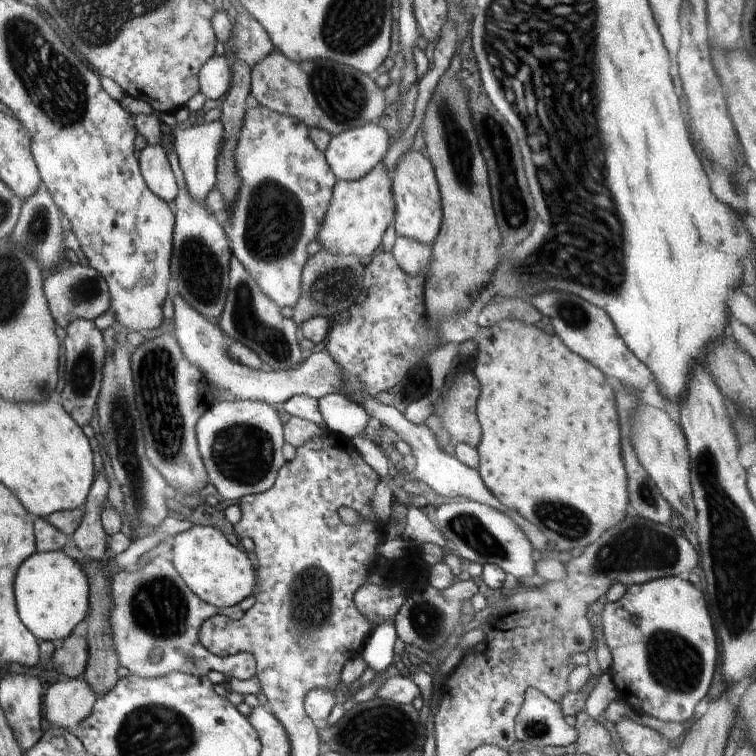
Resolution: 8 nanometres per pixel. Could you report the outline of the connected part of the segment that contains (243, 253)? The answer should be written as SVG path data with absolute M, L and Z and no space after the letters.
M262 105L245 111L238 142L234 148L234 164L238 169L240 188L234 206L225 210L227 218L220 223L228 239L231 254L240 260L242 266L250 272L252 280L258 284L258 288L270 300L274 300L274 304L278 304L280 309L286 306L294 308L302 294L300 280L309 259L308 244L316 240L318 228L324 222L337 182L336 176L332 174L324 153L314 146L309 137L309 128L303 122Z

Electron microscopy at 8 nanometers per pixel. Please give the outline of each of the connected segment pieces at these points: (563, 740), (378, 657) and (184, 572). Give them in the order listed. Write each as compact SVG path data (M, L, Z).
M536 688L526 690L514 732L518 741L541 752L546 746L570 746L578 738L576 728L567 724L560 705Z
M393 620L382 622L378 628L371 631L361 654L367 668L380 674L392 664L397 637Z
M194 524L190 530L173 536L170 541L173 550L170 560L176 572L200 600L220 608L234 606L254 594L257 574L252 562L218 529Z

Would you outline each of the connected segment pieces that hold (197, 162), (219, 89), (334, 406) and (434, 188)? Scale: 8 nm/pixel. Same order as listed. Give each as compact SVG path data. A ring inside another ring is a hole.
M215 120L208 124L195 125L185 130L176 128L174 134L174 150L178 155L178 162L184 175L184 184L188 194L196 202L204 202L204 199L212 190L216 182L218 148L222 144L223 124L221 120Z
M214 55L206 64L202 64L199 72L199 87L206 98L217 100L228 91L232 78L229 58L229 55Z
M338 392L319 398L318 406L327 428L351 439L363 434L370 419L361 405Z
M417 146L398 158L392 182L394 198L394 226L397 236L417 240L422 244L433 245L442 228L442 200L434 167L429 158L417 150Z

